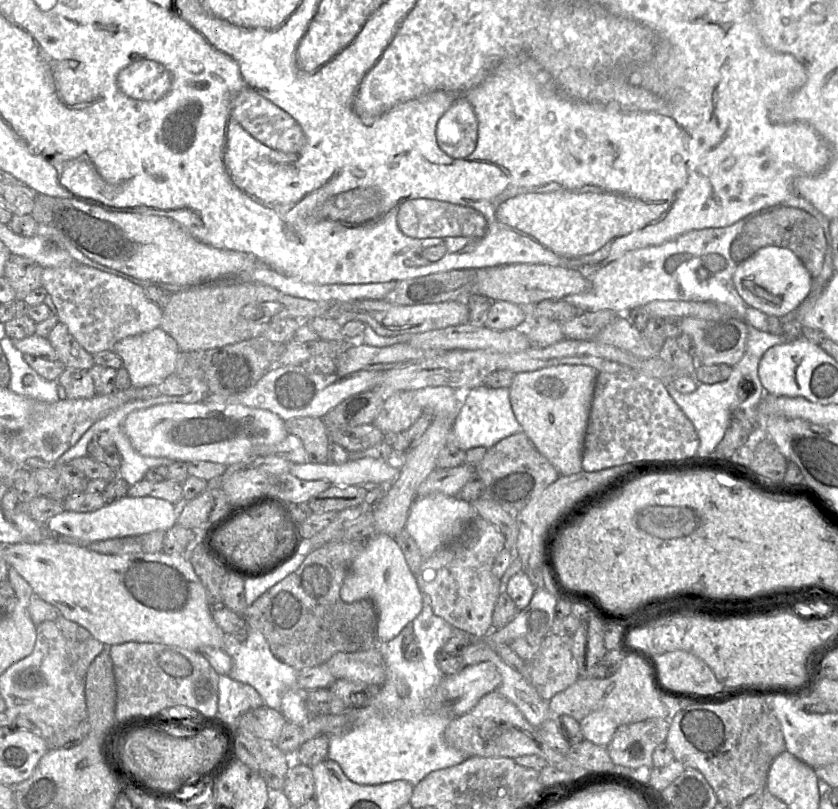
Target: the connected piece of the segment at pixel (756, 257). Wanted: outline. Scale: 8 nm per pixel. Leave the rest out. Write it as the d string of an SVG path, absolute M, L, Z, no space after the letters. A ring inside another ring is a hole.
M776 246L759 249L739 263L733 274L735 289L748 307L778 318L800 306L809 295L812 282L813 277L796 255L786 248Z

